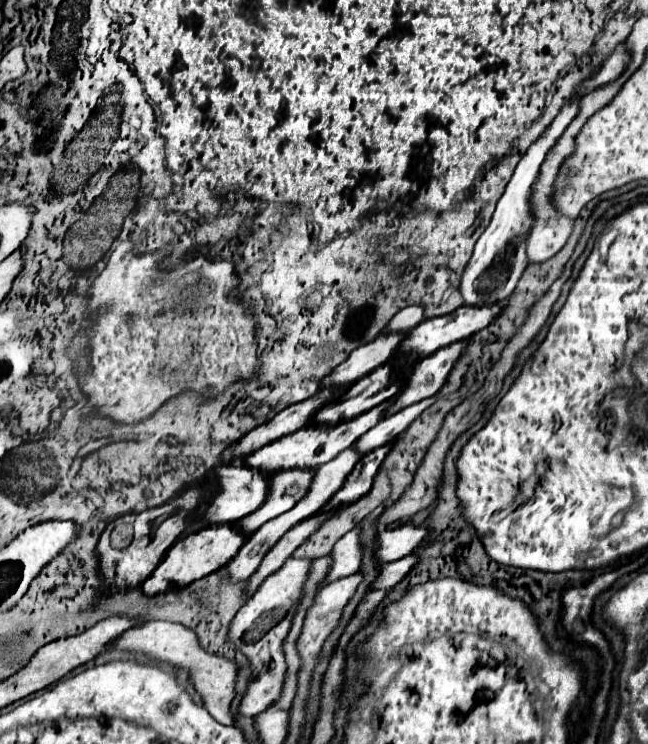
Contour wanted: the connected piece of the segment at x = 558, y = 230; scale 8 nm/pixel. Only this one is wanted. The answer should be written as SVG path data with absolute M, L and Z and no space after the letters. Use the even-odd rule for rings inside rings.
M551 193L551 199L547 199L547 209L539 209L539 213L535 215L535 229L531 231L531 237L527 241L529 261L541 263L561 251L573 231L573 223L575 219L557 211Z

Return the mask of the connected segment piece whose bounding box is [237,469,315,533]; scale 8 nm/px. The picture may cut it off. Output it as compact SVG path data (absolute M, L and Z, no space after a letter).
M285 469L271 477L271 497L267 497L267 505L259 509L259 513L251 513L251 517L243 517L243 521L237 521L239 529L243 533L255 533L263 523L269 519L285 513L291 509L297 501L301 501L315 477L315 469Z

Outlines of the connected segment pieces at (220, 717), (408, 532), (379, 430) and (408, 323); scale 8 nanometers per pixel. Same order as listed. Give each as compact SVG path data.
M149 621L145 625L139 625L135 629L129 629L119 641L113 645L115 649L127 649L127 651L141 651L147 655L153 655L161 661L169 661L177 667L185 667L191 673L193 685L203 697L203 703L211 717L219 721L221 725L237 725L237 719L231 715L231 701L235 697L235 683L239 675L239 665L231 659L217 657L213 653L207 653L201 645L197 635L179 625L179 623L167 623L167 621Z
M413 523L399 525L395 529L385 529L379 533L379 547L377 557L383 563L397 561L401 557L411 555L429 535L429 527L417 527Z
M435 395L429 399L423 399L415 405L409 405L389 417L385 417L383 421L379 421L379 425L375 425L375 429L371 429L371 433L365 433L359 441L357 441L357 449L361 453L369 453L375 447L387 445L391 443L399 433L403 433L427 407L431 407L435 403Z
M411 305L411 307L401 309L393 317L385 331L409 331L415 325L419 325L421 321L423 321L423 305Z

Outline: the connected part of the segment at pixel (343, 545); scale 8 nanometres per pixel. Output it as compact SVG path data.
M355 525L355 529L351 529L347 535L343 535L337 541L337 545L333 549L333 565L331 565L331 571L327 575L325 585L339 579L339 577L347 577L347 575L359 571L361 559L363 559L363 547L361 547L359 531L361 531L361 527Z

